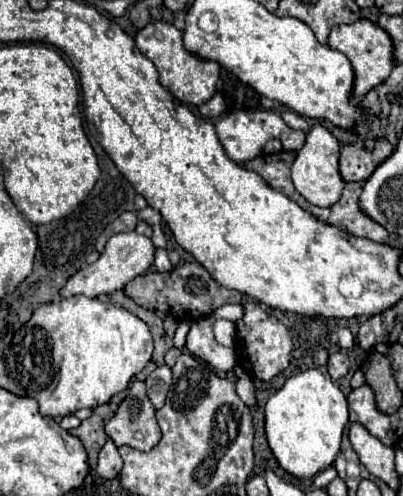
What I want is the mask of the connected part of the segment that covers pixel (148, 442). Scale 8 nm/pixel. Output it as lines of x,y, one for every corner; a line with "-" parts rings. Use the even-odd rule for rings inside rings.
134,381
114,417
106,423
108,437
120,447
128,445
138,451
150,451
162,437
156,409
146,395
146,383

